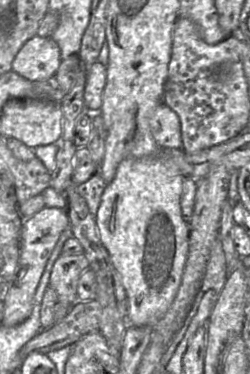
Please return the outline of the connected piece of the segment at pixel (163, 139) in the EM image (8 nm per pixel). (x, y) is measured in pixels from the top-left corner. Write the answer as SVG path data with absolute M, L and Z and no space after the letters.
M164 102L157 106L149 124L152 136L161 148L183 148L179 117Z

